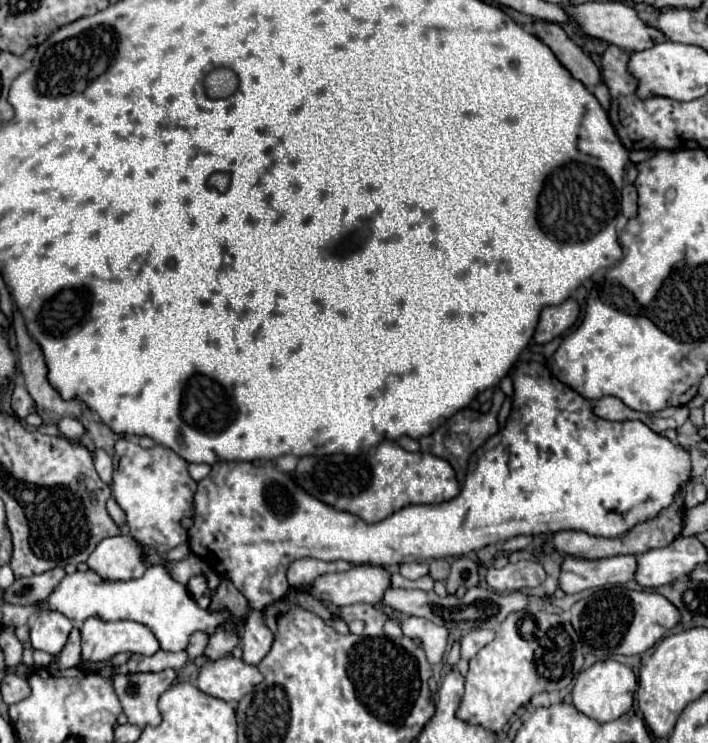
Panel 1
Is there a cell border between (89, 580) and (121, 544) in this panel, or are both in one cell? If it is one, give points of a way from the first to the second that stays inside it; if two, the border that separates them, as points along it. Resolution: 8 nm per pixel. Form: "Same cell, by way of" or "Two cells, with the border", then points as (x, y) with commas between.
Two cells, with the border (89, 568), (92, 571), (96, 571), (105, 580), (129, 581), (143, 577), (149, 564)

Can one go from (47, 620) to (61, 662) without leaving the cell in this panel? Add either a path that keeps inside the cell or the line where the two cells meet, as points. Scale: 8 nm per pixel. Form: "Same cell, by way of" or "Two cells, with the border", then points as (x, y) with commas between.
Two cells, with the border (55, 656), (58, 653), (60, 653), (60, 651), (62, 651), (64, 645), (68, 642), (68, 637), (70, 636), (72, 629), (77, 626)

